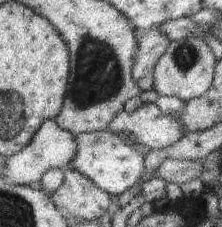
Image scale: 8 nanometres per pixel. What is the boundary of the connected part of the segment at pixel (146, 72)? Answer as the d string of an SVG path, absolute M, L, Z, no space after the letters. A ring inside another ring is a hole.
M151 27L141 32L142 39L138 41L137 54L131 74L137 86L142 90L153 89L153 71L156 62L162 57L170 43L160 28Z

